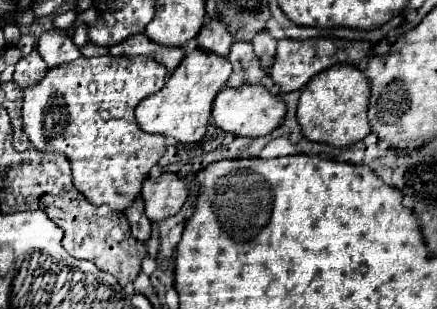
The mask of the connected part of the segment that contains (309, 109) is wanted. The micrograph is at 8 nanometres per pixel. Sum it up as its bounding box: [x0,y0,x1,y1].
[297,63,371,147]

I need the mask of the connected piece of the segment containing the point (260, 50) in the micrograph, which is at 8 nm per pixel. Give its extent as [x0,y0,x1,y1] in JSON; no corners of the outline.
[253,29,277,71]

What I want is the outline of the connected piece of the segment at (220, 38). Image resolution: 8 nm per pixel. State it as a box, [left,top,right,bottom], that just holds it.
[195,19,235,57]

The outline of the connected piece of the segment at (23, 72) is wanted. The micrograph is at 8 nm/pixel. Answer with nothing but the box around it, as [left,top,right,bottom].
[13,49,47,89]

